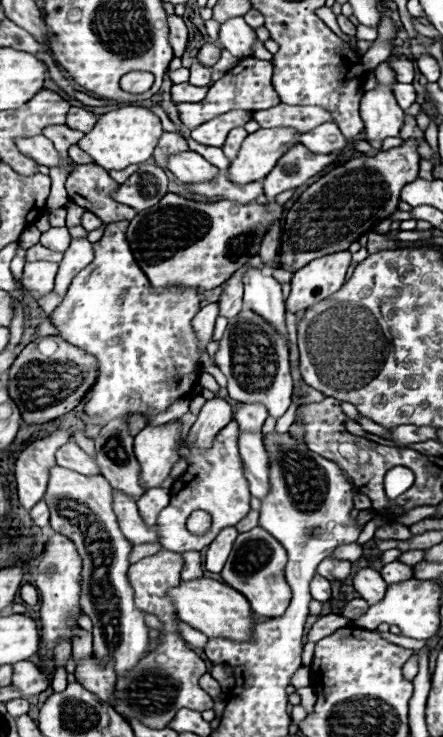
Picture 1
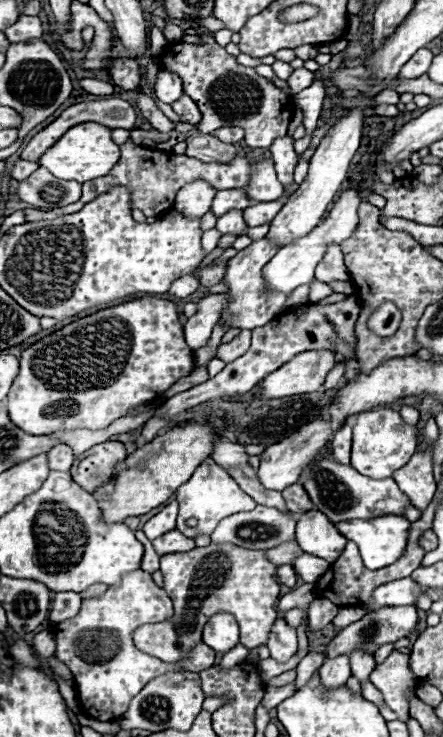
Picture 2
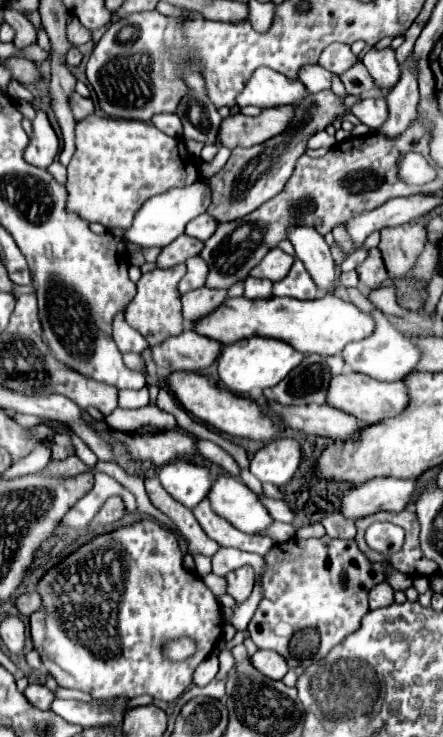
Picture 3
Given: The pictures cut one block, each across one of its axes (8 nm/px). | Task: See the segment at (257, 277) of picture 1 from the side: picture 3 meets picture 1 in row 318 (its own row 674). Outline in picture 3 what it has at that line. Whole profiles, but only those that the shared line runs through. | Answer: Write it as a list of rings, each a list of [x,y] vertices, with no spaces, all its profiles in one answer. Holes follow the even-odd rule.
[[[258,650],[252,658],[252,664],[268,678],[272,680],[282,680],[284,674],[288,672],[288,664],[284,660],[284,656],[272,652],[272,650]]]

